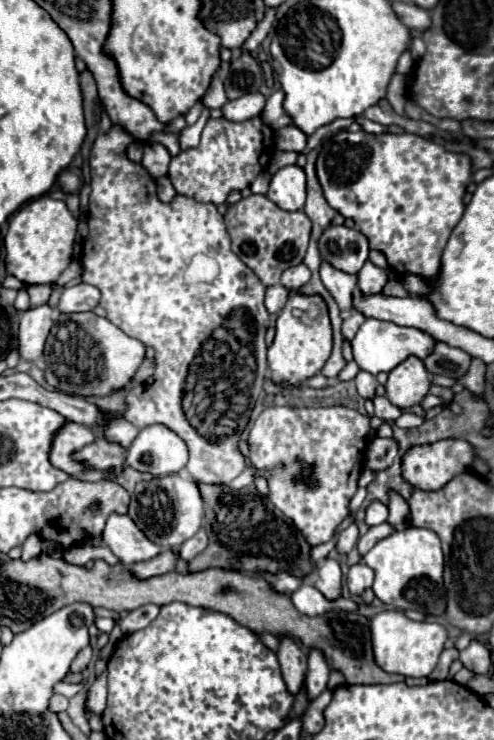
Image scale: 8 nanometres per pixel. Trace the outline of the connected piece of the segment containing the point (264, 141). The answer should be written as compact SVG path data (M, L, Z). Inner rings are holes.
M253 117L243 123L227 119L209 119L201 133L201 143L189 151L181 151L171 159L169 179L179 195L191 197L201 203L225 203L233 189L245 189L253 179L265 171L275 151L273 131L259 119Z

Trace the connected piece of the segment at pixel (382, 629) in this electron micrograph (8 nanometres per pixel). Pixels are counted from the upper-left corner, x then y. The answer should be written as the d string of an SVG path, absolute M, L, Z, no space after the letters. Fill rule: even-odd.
M381 611L371 619L371 641L375 661L387 673L399 673L405 677L427 677L443 651L447 631L439 623L411 621L403 611Z

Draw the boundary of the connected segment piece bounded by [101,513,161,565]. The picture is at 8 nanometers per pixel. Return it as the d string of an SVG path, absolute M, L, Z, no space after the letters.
M109 515L101 537L113 555L127 565L151 559L161 551L161 547L143 535L143 531L129 519L129 515Z

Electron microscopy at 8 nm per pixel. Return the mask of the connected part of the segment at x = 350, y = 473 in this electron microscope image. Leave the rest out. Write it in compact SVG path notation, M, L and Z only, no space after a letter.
M269 407L255 421L249 433L249 459L259 471L263 471L263 477L269 485L269 501L293 521L311 547L327 543L335 535L341 521L347 517L347 501L357 491L357 479L361 475L361 461L369 443L369 431L369 417L349 407Z

